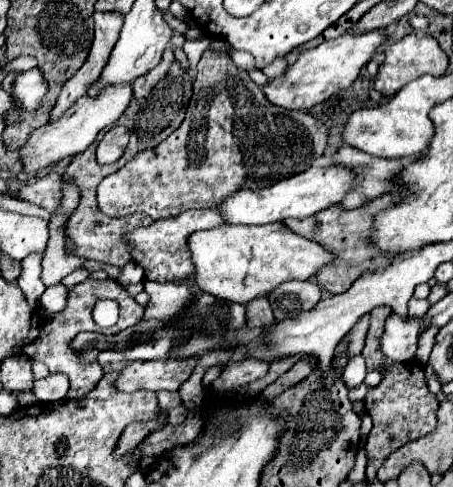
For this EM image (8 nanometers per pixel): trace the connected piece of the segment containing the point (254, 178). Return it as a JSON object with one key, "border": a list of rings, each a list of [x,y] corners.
{"border":[[[207,49],[197,65],[193,97],[189,101],[181,127],[157,149],[139,153],[125,167],[107,175],[97,187],[99,209],[109,217],[123,217],[127,213],[143,211],[155,221],[169,219],[197,207],[215,209],[237,189],[257,189],[259,185],[273,185],[273,181],[283,181],[285,177],[293,177],[293,173],[305,171],[313,165],[315,159],[323,155],[325,147],[327,129],[321,121],[303,111],[289,111],[269,103],[263,89],[249,79],[247,71],[237,69],[229,57],[211,53]]]}

